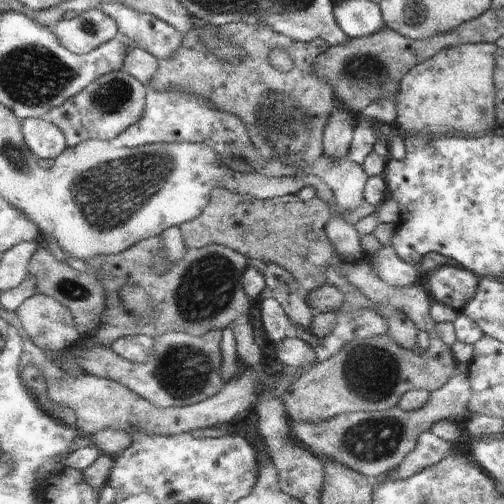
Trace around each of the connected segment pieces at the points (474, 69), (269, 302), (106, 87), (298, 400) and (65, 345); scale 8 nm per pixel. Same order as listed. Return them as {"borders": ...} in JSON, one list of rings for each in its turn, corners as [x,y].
{"borders":[[[[470,43],[450,46],[420,62],[403,78],[396,94],[398,117],[393,125],[406,136],[454,132],[482,135],[497,128],[494,100],[494,43]]],[[[264,294],[255,302],[255,308],[261,317],[262,327],[274,343],[295,335],[293,323],[274,298]]],[[[124,70],[108,72],[92,80],[87,88],[48,112],[45,120],[52,122],[66,137],[66,146],[74,147],[86,140],[113,140],[130,124],[139,123],[146,107],[148,89]]],[[[432,332],[430,346],[422,354],[400,348],[389,339],[388,334],[352,340],[328,360],[303,370],[280,400],[285,415],[292,423],[320,422],[344,413],[384,411],[397,407],[406,392],[426,390],[430,393],[444,386],[455,374],[455,362],[450,347],[438,338],[436,332]]],[[[47,295],[30,296],[16,311],[24,331],[33,344],[45,353],[72,348],[80,336],[66,306]]]]}

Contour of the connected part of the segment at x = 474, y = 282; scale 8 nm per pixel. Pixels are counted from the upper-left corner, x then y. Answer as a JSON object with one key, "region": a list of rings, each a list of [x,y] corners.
{"region":[[[445,263],[424,276],[430,297],[460,313],[476,294],[480,278],[456,264]]]}

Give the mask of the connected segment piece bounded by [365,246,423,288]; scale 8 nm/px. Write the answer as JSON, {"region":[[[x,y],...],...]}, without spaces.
{"region":[[[382,246],[373,253],[372,258],[366,257],[365,259],[374,266],[380,280],[384,280],[386,284],[396,286],[396,288],[410,286],[423,278],[417,265],[410,266],[410,264],[402,262],[392,247]]]}

